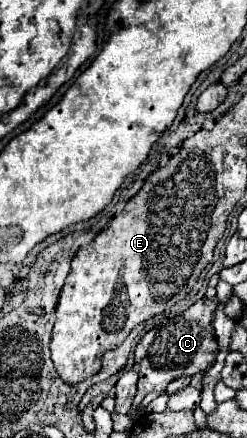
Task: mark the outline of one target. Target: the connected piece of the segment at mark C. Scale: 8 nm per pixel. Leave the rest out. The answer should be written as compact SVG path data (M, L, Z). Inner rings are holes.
M201 299L193 303L189 309L185 309L183 313L179 313L177 317L167 319L165 323L153 327L139 339L135 347L135 363L139 369L139 385L137 385L139 389L137 389L137 395L133 399L133 407L129 413L133 421L135 421L135 409L141 405L147 393L151 391L165 393L165 387L169 381L183 375L195 375L211 367L219 351L215 333L211 327L211 311L215 311L217 303L219 303L217 299Z

